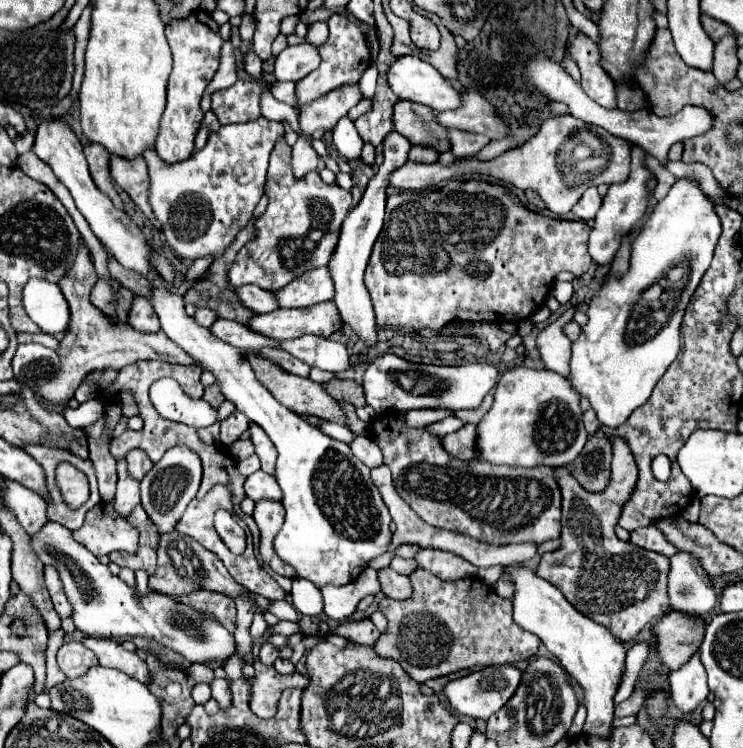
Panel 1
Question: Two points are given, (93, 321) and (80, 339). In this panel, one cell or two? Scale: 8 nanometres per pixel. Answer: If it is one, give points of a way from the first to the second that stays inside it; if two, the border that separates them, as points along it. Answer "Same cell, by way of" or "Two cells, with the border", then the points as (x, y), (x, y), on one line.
Same cell, by way of (83, 321)

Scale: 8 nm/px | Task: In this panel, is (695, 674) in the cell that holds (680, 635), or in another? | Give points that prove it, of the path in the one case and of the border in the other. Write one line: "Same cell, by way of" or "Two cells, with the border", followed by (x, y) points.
Two cells, with the border (670, 671), (681, 668), (700, 649)

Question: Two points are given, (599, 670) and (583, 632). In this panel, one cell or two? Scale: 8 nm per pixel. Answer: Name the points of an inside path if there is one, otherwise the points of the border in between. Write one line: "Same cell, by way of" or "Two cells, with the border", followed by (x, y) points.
Same cell, by way of (587, 651)

